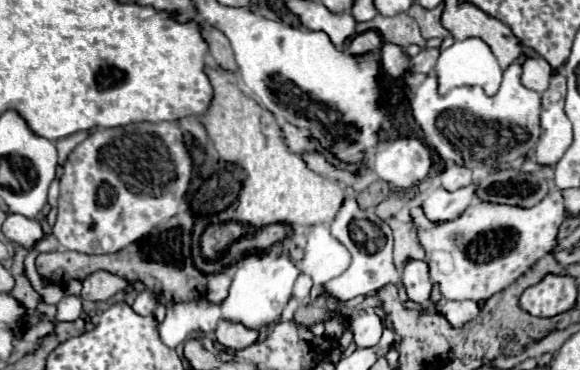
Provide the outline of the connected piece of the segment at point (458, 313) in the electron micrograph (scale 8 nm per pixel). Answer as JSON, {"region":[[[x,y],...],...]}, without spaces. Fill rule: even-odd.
{"region":[[[444,301],[440,313],[454,329],[458,329],[478,315],[478,305],[474,301]]]}

